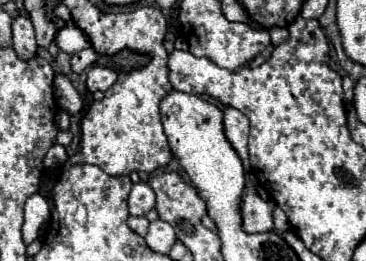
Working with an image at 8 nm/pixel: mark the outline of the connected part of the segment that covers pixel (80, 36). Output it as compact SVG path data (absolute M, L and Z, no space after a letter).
M62 28L60 32L58 32L58 36L56 36L56 44L58 44L58 48L62 50L62 52L66 52L66 54L76 54L76 52L80 52L80 50L84 50L84 48L90 48L90 42L88 42L88 38L84 36L84 32L80 30L80 28Z

